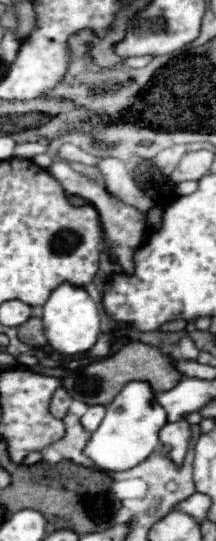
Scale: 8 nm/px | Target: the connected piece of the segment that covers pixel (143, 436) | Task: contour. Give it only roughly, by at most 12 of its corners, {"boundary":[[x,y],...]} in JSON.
{"boundary":[[128,383],[84,453],[108,473],[160,447],[152,385]]}

